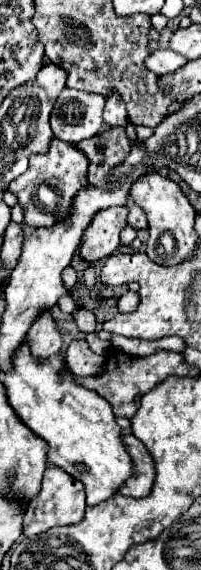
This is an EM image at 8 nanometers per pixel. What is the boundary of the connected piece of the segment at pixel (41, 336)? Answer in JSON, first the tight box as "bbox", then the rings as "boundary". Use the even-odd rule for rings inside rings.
{"bbox":[27,312,61,360],"boundary":[[[45,312],[45,316],[41,316],[41,320],[37,320],[37,324],[33,324],[33,328],[29,330],[29,336],[27,336],[27,344],[29,344],[31,354],[41,360],[55,356],[61,350],[61,334],[59,334],[53,318],[49,316],[49,312]]]}

